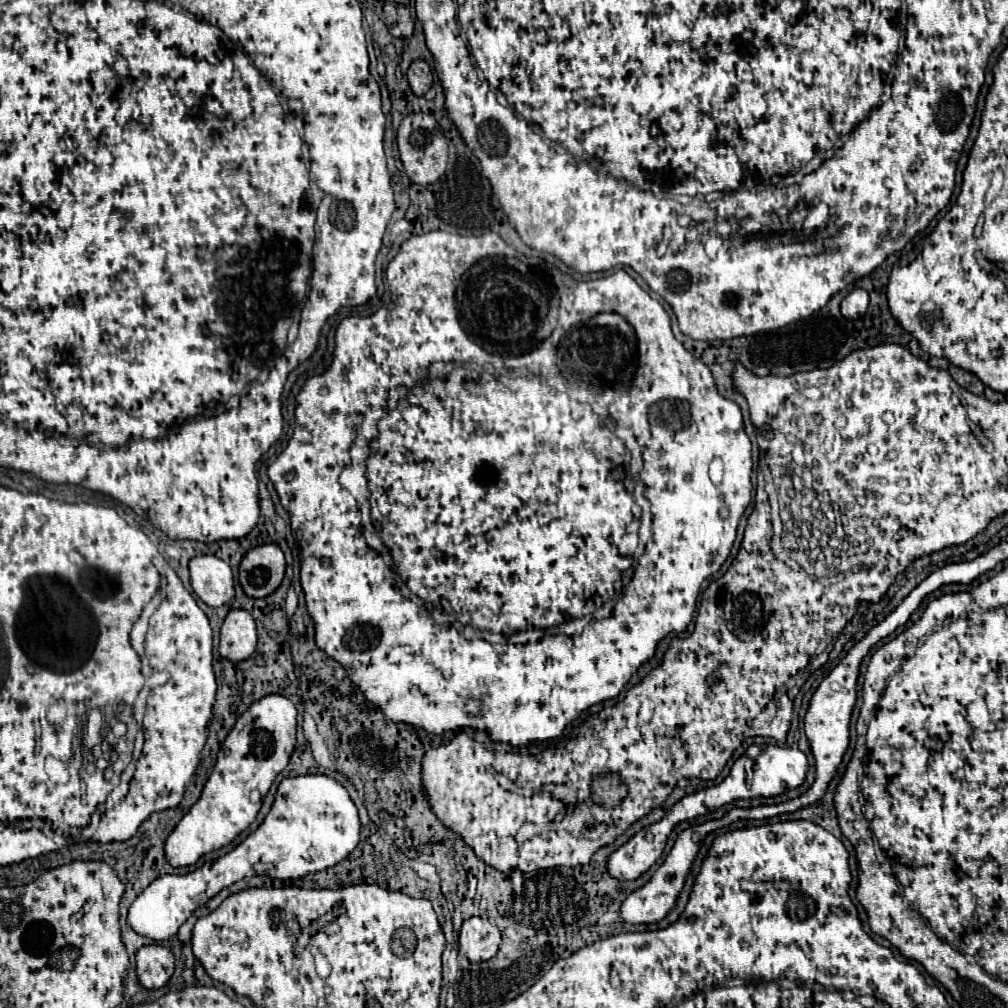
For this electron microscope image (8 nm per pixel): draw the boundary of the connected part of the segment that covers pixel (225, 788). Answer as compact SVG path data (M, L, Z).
M266 695L252 703L250 709L236 721L224 741L224 755L208 777L200 799L182 817L176 829L166 839L166 859L172 867L194 865L202 855L228 847L242 831L246 831L266 797L276 775L286 769L296 747L296 707L282 695Z

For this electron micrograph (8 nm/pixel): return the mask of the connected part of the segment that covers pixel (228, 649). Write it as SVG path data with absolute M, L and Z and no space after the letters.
M232 609L220 631L220 655L230 661L244 661L256 651L256 621L244 609Z

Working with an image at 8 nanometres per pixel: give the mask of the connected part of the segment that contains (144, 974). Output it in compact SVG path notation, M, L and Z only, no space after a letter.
M146 945L136 953L136 973L146 989L164 987L176 969L176 957L162 945Z

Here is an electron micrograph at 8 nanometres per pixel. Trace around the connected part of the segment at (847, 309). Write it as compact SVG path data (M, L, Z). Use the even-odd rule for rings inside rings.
M854 289L842 301L842 315L846 319L858 319L868 309L868 293L866 289Z

